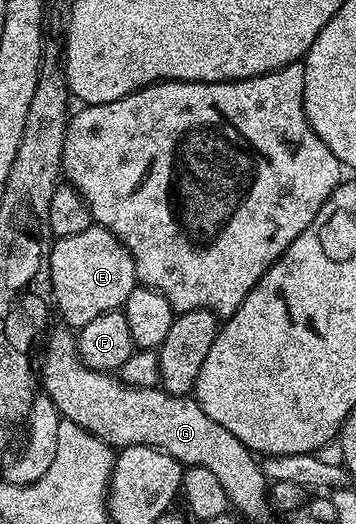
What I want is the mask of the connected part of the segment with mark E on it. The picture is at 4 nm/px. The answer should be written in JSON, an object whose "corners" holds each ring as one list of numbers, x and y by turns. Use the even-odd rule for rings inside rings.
{"corners":[[94,224,86,232,78,232,78,236,55,239,47,258,55,309,60,309,61,316,69,322,65,323,72,328,90,324,102,312,121,309,138,284,136,261,105,226]]}

